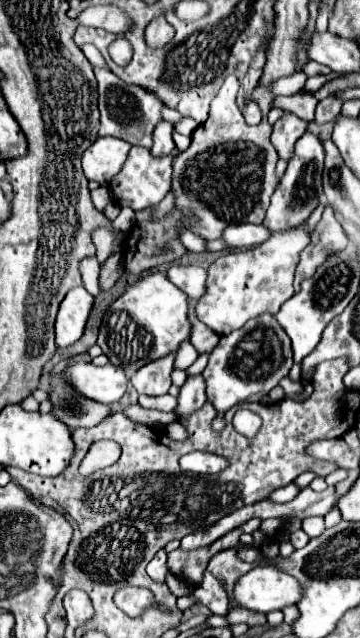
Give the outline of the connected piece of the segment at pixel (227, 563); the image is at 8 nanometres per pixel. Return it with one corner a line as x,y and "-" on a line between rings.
235,548
221,550
221,552
217,552
217,554
209,560
207,570
223,584
223,588
225,588
225,592
227,592
227,598
229,598
229,608
239,608
239,606
235,606
235,602
231,600
231,598
233,598
233,588
235,588
237,580
244,574
247,574
253,566
255,566
255,564
247,564
247,562
239,560

